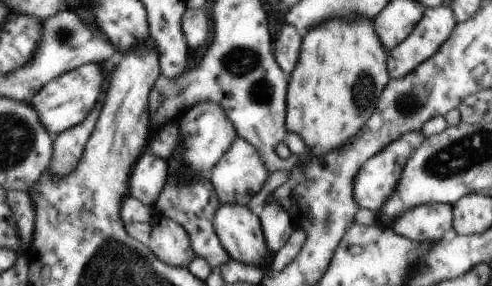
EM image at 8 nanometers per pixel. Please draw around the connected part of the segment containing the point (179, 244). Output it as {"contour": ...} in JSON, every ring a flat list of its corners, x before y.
{"contour":[[164,215,151,226,148,247,169,266,186,268,196,258,187,230]]}

